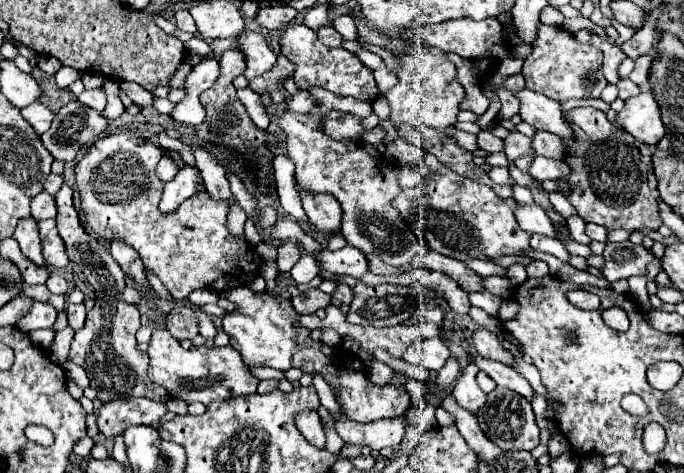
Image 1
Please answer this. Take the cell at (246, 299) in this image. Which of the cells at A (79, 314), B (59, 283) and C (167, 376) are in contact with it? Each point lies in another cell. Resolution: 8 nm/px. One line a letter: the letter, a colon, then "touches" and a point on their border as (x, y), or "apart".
A: apart
B: apart
C: touches (239, 354)

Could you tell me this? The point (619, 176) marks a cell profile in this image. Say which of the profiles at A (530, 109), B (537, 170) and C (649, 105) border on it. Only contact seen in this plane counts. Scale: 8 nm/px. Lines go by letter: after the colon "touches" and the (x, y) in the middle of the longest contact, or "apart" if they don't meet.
A: touches (571, 128)
B: touches (568, 167)
C: touches (629, 133)

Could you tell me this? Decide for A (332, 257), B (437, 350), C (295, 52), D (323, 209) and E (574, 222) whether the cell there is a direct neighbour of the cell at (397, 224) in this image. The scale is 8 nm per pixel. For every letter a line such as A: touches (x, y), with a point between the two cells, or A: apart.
A: touches (356, 248)
B: apart
C: touches (339, 95)
D: touches (329, 194)
E: apart

